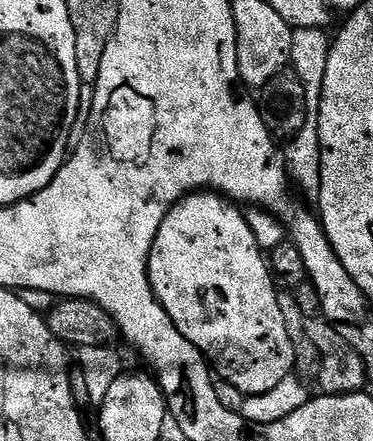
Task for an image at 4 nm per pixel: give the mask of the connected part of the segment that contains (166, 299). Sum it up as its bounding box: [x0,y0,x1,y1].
[147,193,295,397]

